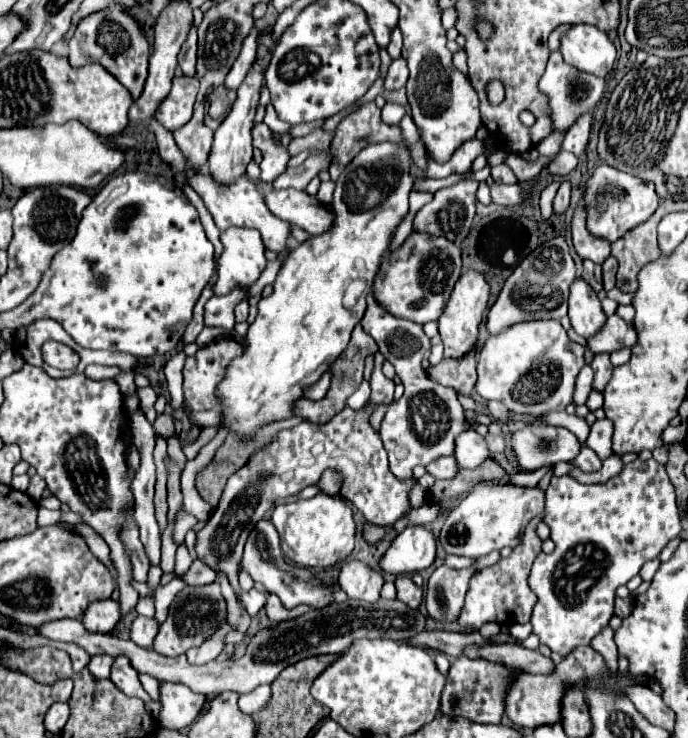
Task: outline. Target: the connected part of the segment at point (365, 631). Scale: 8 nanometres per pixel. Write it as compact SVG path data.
M381 598L375 604L363 604L359 600L347 600L343 604L333 602L331 608L321 608L319 612L305 612L303 616L299 616L295 620L281 622L277 626L271 626L271 628L257 632L251 638L243 658L217 660L217 662L209 662L209 664L203 664L203 666L191 664L185 658L185 654L179 656L179 658L165 658L165 656L151 652L151 648L139 648L131 640L113 638L109 634L91 634L91 632L85 630L81 620L47 622L47 624L41 624L37 628L37 634L45 636L49 640L57 640L57 642L73 642L73 644L81 646L83 650L87 650L91 656L101 654L101 652L111 654L111 656L123 654L131 660L133 668L139 674L149 674L149 676L163 680L163 682L183 684L183 686L191 688L193 692L215 698L217 694L221 694L225 690L245 694L245 692L255 690L261 684L271 684L287 666L291 666L299 660L311 658L311 656L341 654L355 640L361 640L361 638L369 638L369 640L389 638L389 640L405 642L405 640L417 636L419 632L423 632L425 624L427 624L427 616L423 616L419 610L413 610L399 600L383 600Z

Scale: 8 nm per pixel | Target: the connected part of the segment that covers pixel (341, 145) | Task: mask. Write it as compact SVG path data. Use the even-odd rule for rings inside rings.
M375 102L363 104L357 112L351 116L343 118L335 130L335 140L331 142L331 150L335 152L335 160L331 162L329 174L331 180L337 180L347 162L369 142L381 142L381 140L391 140L391 142L401 142L401 132L399 126L391 128L379 120L381 110L377 108Z

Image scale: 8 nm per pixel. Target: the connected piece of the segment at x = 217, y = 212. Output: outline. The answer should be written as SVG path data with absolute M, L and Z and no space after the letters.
M195 172L187 178L187 182L203 198L203 202L205 202L207 210L211 212L215 226L219 230L225 230L229 226L255 228L255 230L259 230L261 240L269 250L281 252L285 248L285 240L291 232L291 226L269 212L269 208L263 204L263 194L255 188L255 184L247 176L241 176L237 182L231 182L231 184L221 184L209 172Z

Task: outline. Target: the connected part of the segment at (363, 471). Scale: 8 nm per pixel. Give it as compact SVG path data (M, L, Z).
M377 352L371 376L369 406L357 412L343 410L327 424L299 424L291 430L277 432L267 446L255 452L249 462L227 480L225 494L221 494L219 506L215 508L203 530L197 532L197 558L211 564L211 568L215 568L217 572L225 572L229 576L233 590L245 602L247 614L251 618L265 606L265 594L259 594L257 590L251 590L249 594L241 592L237 584L237 564L253 526L277 500L297 496L303 488L315 484L327 468L331 468L341 474L339 496L355 504L363 512L367 522L375 526L393 526L411 510L409 492L417 484L417 478L401 480L389 470L387 452L383 448L379 432L371 426L371 414L379 406L387 406L393 402L395 384L381 372L383 360L383 354Z

